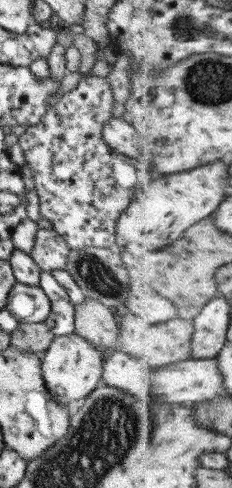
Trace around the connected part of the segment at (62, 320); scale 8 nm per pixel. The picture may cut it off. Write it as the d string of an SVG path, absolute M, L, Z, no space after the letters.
M40 271L38 287L50 302L50 312L44 324L54 337L66 336L73 332L73 304L69 302L66 292L56 283L48 271Z

